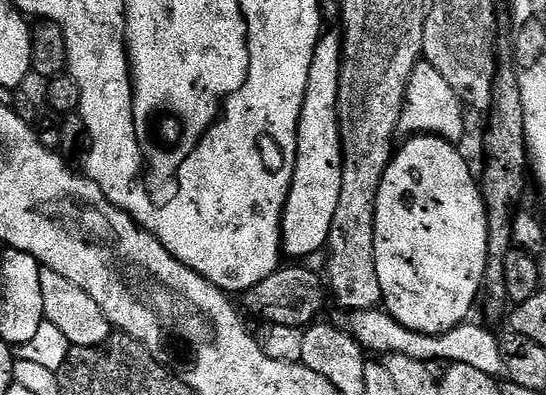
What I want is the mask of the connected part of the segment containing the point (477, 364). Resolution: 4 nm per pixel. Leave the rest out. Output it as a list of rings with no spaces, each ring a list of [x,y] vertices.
[[[379,307],[352,309],[344,317],[347,318],[341,322],[342,328],[350,333],[351,338],[368,354],[386,355],[387,357],[405,355],[405,359],[415,359],[417,361],[441,360],[449,366],[474,367],[476,371],[481,371],[485,375],[496,379],[504,376],[499,337],[496,334],[491,334],[486,329],[486,327],[488,328],[486,324],[483,324],[483,326],[464,323],[444,333],[425,335],[424,333],[409,331],[401,323],[397,323],[397,319],[393,319],[390,313]]]

